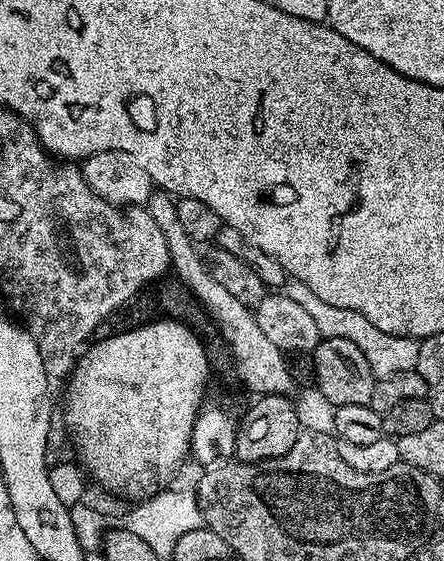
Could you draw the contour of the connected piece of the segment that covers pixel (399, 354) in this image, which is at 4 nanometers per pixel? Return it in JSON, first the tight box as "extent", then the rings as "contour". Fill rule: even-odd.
{"extent":[286,280,420,377],"contour":[[[289,280],[286,292],[290,299],[294,299],[294,303],[298,303],[298,307],[305,309],[314,318],[314,324],[317,325],[321,338],[350,339],[350,343],[354,343],[354,347],[358,347],[358,351],[366,355],[366,363],[370,363],[370,371],[375,377],[395,375],[398,371],[410,371],[416,368],[420,350],[420,341],[417,338],[386,335],[386,331],[378,331],[378,327],[374,327],[374,323],[370,323],[366,315],[350,311],[346,307],[333,307],[331,303],[318,299],[318,295],[314,295],[314,291],[306,287],[306,283]]]}

